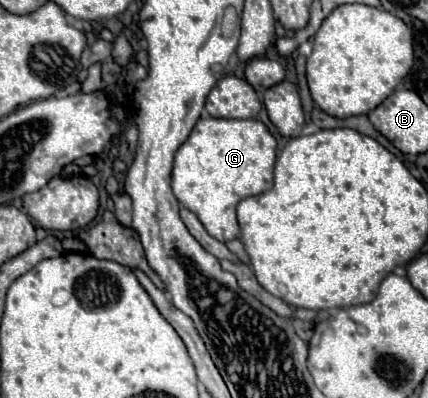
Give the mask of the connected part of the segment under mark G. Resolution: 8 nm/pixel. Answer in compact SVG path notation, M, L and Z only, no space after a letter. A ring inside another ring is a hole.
M204 116L174 156L172 190L178 202L198 216L210 236L226 242L240 232L236 204L246 196L258 196L270 190L274 160L276 140L264 122Z

